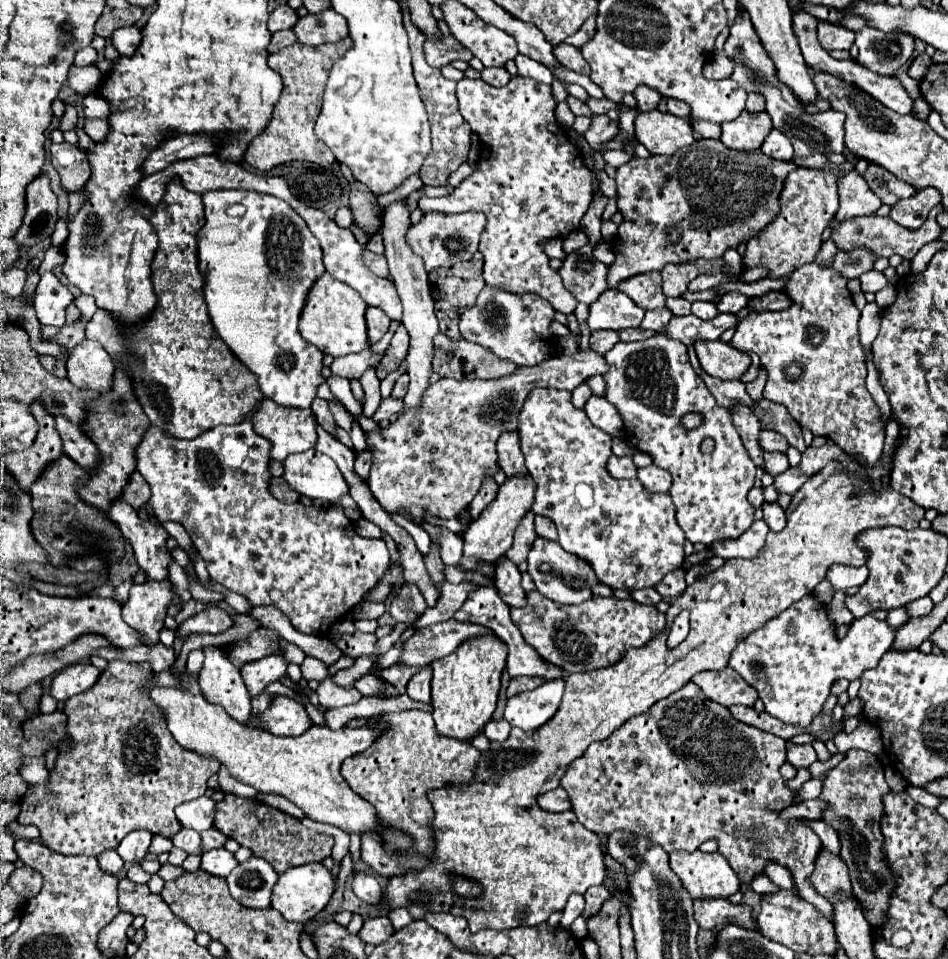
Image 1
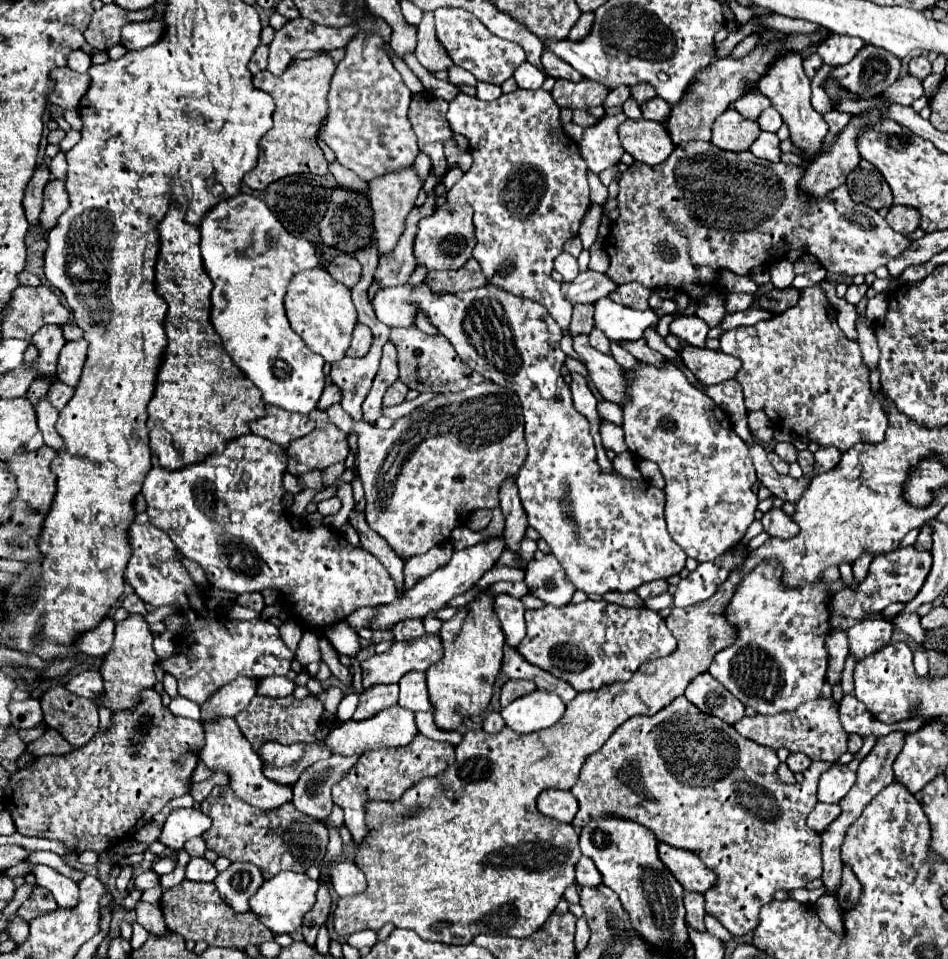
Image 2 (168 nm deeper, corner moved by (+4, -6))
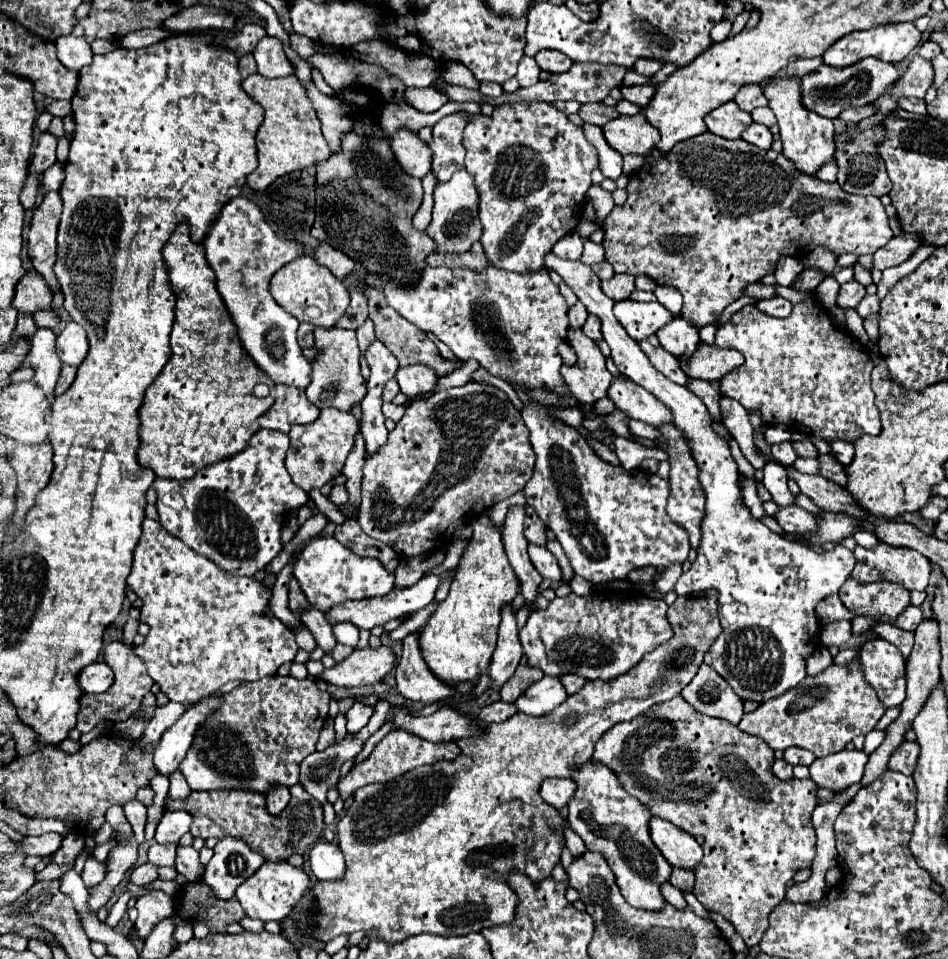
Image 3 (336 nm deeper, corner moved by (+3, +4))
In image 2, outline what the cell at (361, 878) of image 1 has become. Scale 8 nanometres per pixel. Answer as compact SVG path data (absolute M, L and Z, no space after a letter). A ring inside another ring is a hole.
M348 861L334 863L328 867L328 873L330 873L330 883L340 897L362 895L368 887L364 871L354 863L348 863Z

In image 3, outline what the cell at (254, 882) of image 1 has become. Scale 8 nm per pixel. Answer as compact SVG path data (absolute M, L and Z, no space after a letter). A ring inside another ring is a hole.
M223 837L217 845L215 845L215 855L211 857L209 865L203 871L201 881L213 891L213 895L217 899L231 899L235 895L235 889L247 881L263 863L265 859L261 857L261 853L255 853L245 841L241 841L241 837Z

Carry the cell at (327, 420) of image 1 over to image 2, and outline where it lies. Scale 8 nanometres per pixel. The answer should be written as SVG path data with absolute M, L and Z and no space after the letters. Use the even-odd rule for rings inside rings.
M312 411L310 419L316 421L316 429L288 447L288 471L292 475L302 475L314 467L326 469L332 463L344 461L350 451L348 437L330 423L324 411Z

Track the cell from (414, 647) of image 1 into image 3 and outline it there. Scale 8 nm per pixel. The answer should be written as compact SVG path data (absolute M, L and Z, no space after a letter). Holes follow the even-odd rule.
M381 645L379 649L355 649L347 659L337 663L331 669L325 669L315 679L321 679L337 687L359 687L371 685L383 679L395 667L395 655L389 647Z

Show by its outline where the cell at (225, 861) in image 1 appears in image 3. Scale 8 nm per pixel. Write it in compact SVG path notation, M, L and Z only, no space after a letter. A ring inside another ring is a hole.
M177 845L175 869L187 877L187 881L199 881L203 875L203 867L199 863L199 853L193 847Z

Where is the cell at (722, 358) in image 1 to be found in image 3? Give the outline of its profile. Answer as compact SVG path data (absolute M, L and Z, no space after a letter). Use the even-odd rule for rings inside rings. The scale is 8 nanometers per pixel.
M699 343L693 355L681 361L681 367L687 377L703 381L719 381L723 375L733 371L743 363L743 355L733 349L721 349L715 345Z

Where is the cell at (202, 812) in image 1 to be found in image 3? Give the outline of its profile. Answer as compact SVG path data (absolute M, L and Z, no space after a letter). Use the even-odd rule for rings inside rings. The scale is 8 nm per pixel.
M173 811L173 813L165 813L161 823L157 825L157 833L155 833L155 841L157 843L179 843L179 839L189 833L189 825L191 825L191 817L189 813L181 813L181 811Z

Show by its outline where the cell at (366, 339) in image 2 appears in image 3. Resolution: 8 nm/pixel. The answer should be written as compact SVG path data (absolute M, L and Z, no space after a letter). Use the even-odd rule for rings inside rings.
M315 329L315 345L317 349L317 359L311 361L311 383L307 385L305 393L307 399L319 407L335 407L339 411L351 411L357 403L361 403L361 399L367 393L367 385L365 379L361 377L359 371L359 345L357 345L357 337L355 331L345 331L345 329Z

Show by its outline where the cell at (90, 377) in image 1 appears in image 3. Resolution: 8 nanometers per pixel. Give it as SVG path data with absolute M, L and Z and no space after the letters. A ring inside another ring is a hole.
M73 321L67 323L67 327L57 335L57 355L65 365L79 367L81 361L89 353L89 343L85 329Z

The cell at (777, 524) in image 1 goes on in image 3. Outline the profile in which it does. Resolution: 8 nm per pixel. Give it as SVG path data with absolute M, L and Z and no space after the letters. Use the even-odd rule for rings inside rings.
M797 505L791 507L781 507L781 511L777 513L777 523L783 527L785 533L799 533L799 535L811 535L817 533L817 523L813 521L813 515Z

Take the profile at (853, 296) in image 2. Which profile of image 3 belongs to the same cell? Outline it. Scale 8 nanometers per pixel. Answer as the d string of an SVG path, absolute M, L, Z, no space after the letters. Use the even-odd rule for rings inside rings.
M849 281L845 285L841 285L839 289L839 295L837 295L837 305L841 305L843 309L845 307L857 307L859 301L865 297L865 287L859 285L857 281Z

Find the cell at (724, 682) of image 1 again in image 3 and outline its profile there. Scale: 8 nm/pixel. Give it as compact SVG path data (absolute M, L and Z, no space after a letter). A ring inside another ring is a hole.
M705 663L699 667L693 681L681 691L681 697L699 713L725 719L733 725L743 717L743 701L733 693L733 689L729 689L727 681Z

